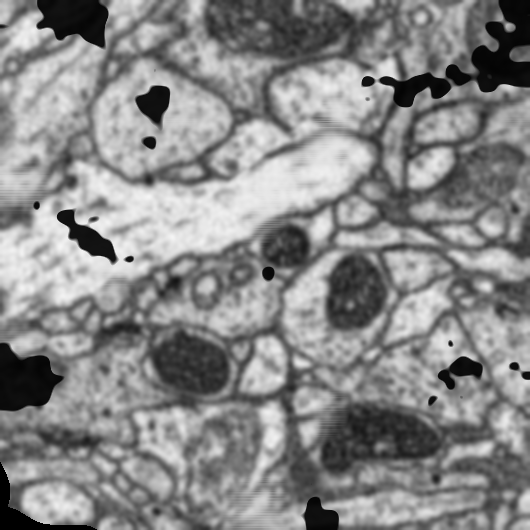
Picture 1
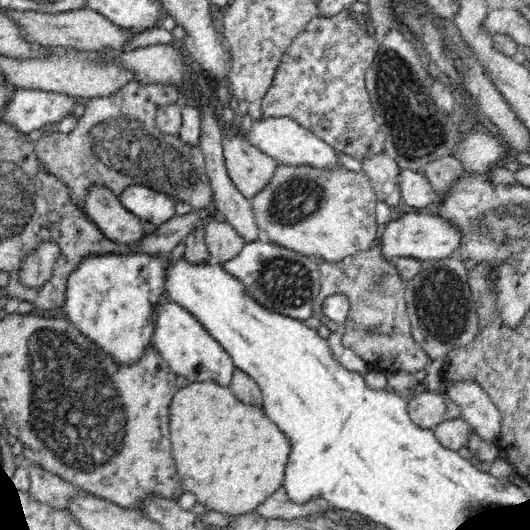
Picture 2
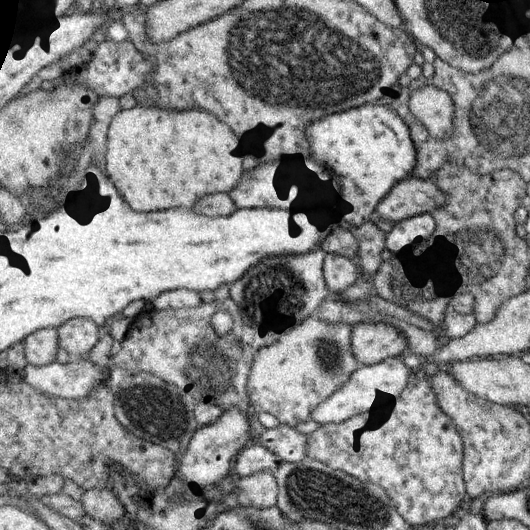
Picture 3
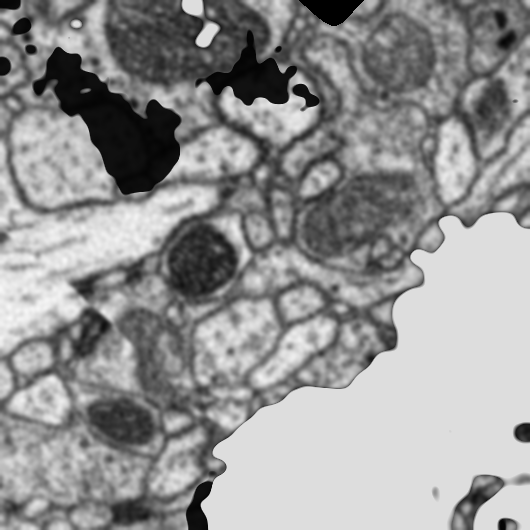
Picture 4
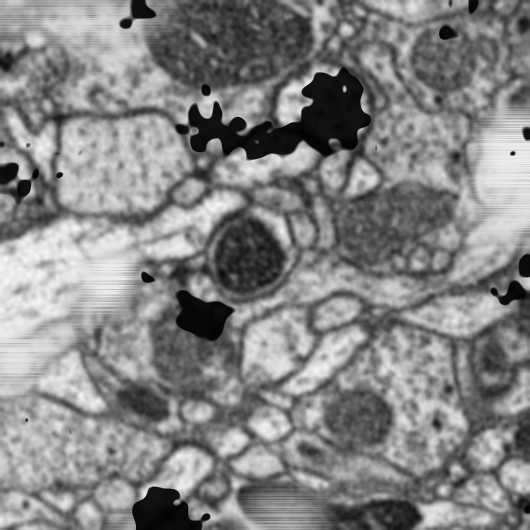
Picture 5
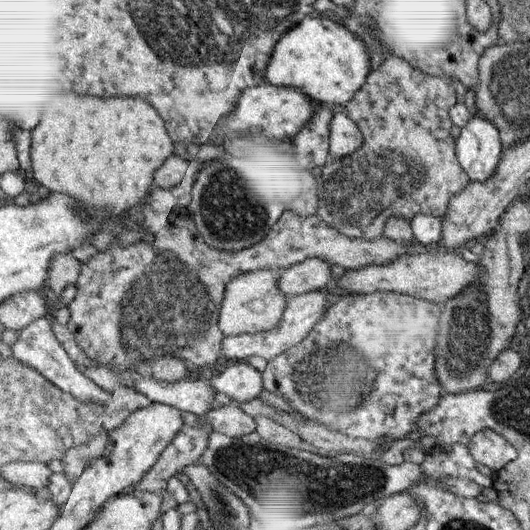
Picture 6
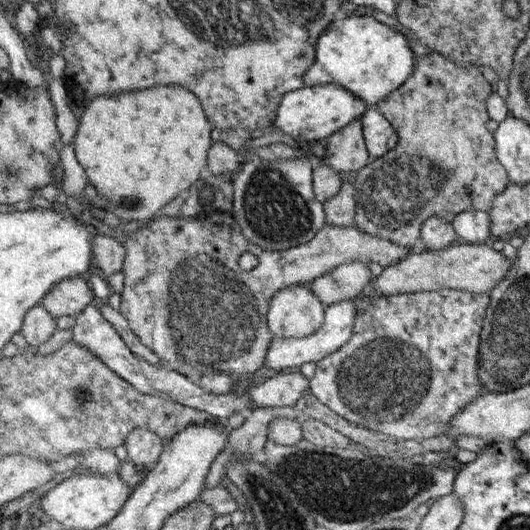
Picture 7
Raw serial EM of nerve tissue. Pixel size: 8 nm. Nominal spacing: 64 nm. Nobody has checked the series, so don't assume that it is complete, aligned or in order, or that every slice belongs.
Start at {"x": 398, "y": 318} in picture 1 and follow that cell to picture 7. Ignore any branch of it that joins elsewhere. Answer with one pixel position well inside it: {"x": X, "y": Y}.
{"x": 285, "y": 353}

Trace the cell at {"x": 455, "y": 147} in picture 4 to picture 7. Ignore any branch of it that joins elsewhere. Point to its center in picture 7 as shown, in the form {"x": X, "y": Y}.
{"x": 520, "y": 151}

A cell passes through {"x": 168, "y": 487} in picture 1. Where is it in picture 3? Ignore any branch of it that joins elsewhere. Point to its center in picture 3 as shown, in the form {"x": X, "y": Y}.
{"x": 102, "y": 505}

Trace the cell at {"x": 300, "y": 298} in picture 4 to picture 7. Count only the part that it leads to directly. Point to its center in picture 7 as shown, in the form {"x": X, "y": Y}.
{"x": 344, "y": 283}

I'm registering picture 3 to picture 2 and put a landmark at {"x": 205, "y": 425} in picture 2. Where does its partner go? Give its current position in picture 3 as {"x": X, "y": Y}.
{"x": 202, "y": 150}

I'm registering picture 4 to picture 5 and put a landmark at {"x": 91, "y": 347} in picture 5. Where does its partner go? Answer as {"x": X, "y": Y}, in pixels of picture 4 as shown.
{"x": 69, "y": 364}

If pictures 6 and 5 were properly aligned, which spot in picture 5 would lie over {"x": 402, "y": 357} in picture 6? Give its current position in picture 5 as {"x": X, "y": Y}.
{"x": 425, "y": 392}

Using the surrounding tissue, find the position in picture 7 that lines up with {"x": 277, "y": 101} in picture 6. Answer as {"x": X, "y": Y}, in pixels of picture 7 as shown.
{"x": 314, "y": 105}

